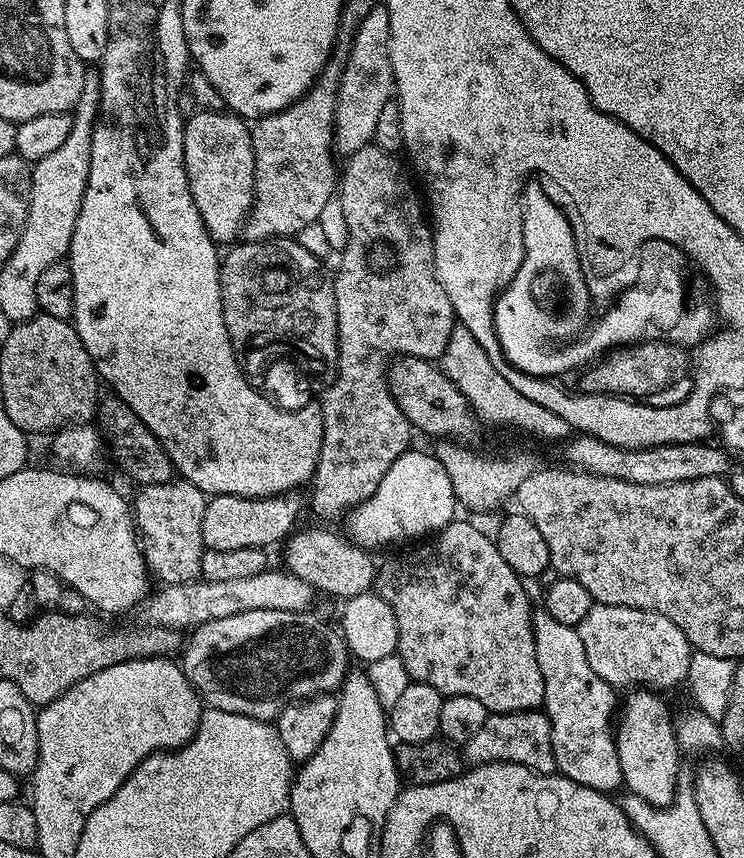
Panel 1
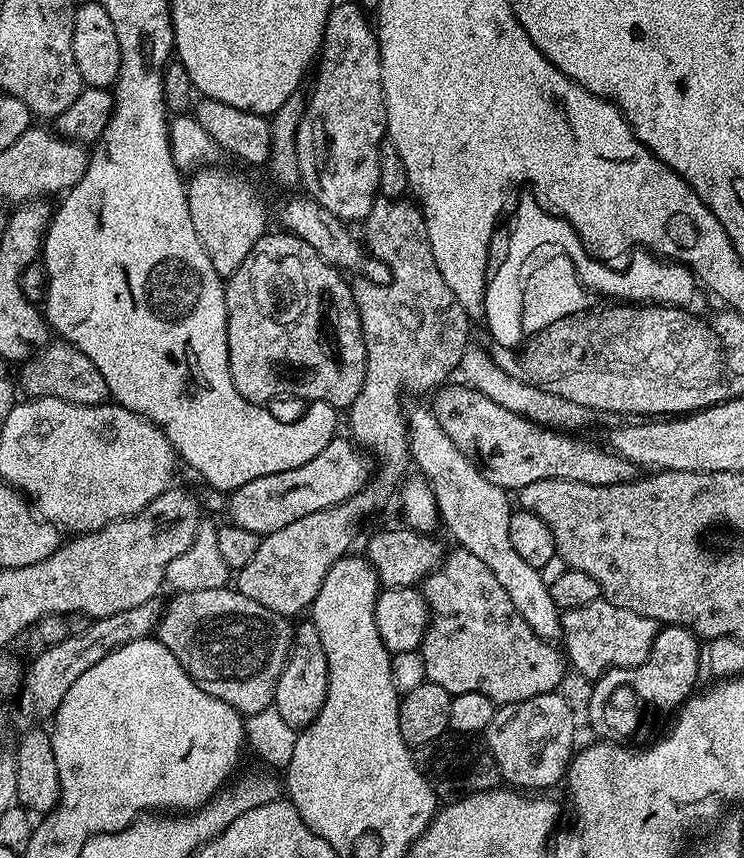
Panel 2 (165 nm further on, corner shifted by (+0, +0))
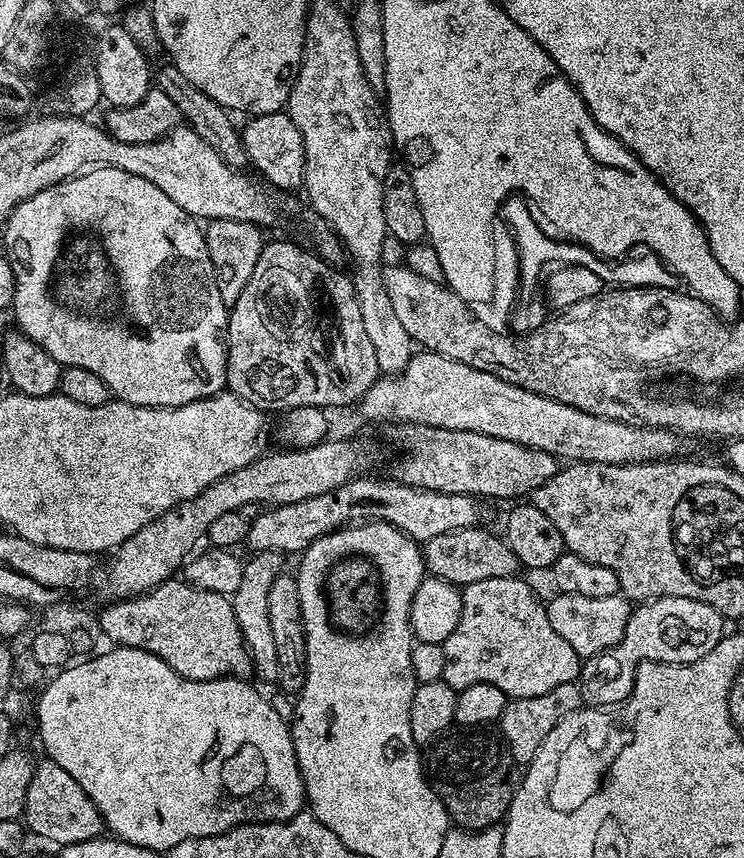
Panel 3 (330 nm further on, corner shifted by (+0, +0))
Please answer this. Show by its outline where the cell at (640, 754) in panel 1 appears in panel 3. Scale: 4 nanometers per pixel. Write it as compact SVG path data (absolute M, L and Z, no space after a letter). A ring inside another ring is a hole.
M663 596L637 603L626 622L626 634L609 652L587 657L580 665L580 698L589 708L605 709L621 704L631 695L636 668L644 660L665 664L689 664L706 658L726 635L725 617L714 606L694 598Z

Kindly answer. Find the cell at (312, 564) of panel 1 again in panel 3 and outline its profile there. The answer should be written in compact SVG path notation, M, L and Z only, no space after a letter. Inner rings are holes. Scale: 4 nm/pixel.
M484 526L450 530L446 534L438 534L438 538L423 541L425 569L431 575L440 577L441 580L457 586L470 582L482 582L482 578L506 578L517 575L521 571L520 560L510 550L508 541L487 532Z

